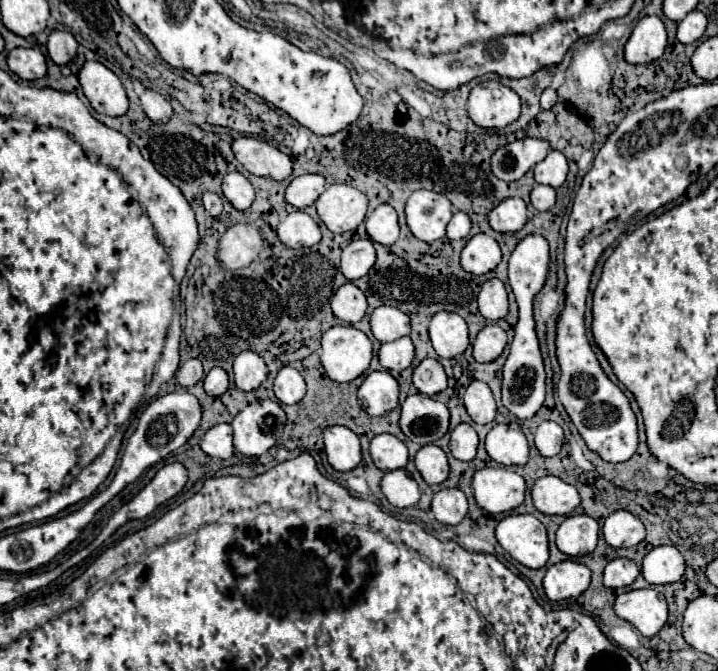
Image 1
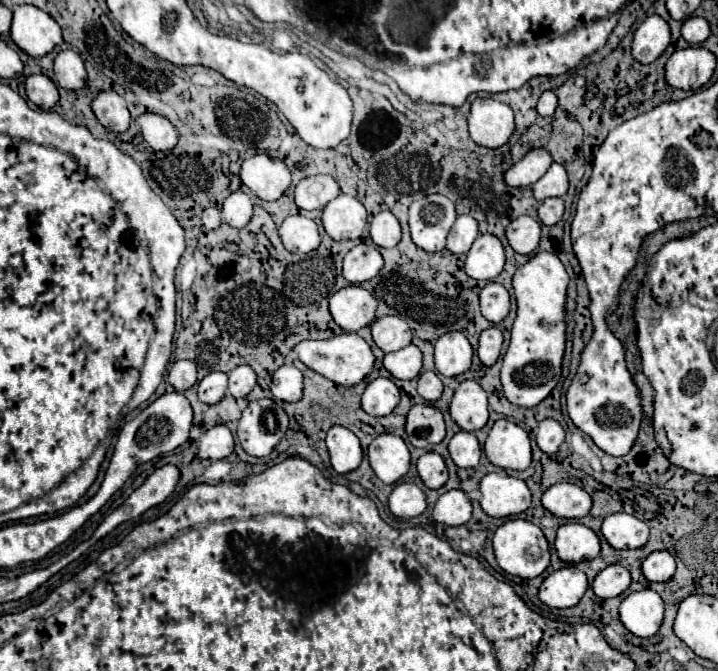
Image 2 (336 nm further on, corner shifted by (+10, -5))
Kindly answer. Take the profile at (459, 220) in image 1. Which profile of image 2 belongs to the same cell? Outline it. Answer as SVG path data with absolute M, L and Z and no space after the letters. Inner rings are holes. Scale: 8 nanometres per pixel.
M460 215L448 233L446 249L452 253L468 253L478 235L480 235L478 221L474 217Z

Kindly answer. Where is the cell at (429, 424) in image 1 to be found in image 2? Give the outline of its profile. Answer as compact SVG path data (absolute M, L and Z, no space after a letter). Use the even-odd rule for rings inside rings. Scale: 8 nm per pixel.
M414 405L408 413L406 433L414 447L430 449L438 445L446 435L442 411L430 405Z

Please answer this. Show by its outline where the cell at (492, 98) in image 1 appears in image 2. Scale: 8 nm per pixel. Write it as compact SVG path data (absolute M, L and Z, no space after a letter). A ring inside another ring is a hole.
M478 97L472 103L468 127L474 143L488 149L498 149L508 143L514 133L514 113L508 105L492 97Z

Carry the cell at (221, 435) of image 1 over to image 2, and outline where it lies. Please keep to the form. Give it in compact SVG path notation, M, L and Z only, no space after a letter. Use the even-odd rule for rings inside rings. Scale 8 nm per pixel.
M216 425L198 443L198 455L202 459L224 459L234 451L234 437L226 425Z

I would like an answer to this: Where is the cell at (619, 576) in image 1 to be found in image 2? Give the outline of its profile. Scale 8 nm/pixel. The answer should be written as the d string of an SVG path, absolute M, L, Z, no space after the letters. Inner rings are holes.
M608 565L594 579L594 593L602 599L618 597L630 587L630 573L622 565Z

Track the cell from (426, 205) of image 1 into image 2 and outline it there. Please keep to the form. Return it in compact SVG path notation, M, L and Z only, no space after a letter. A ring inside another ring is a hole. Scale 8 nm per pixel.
M426 195L410 205L410 231L412 241L424 251L442 251L446 235L456 221L452 201L444 195Z

